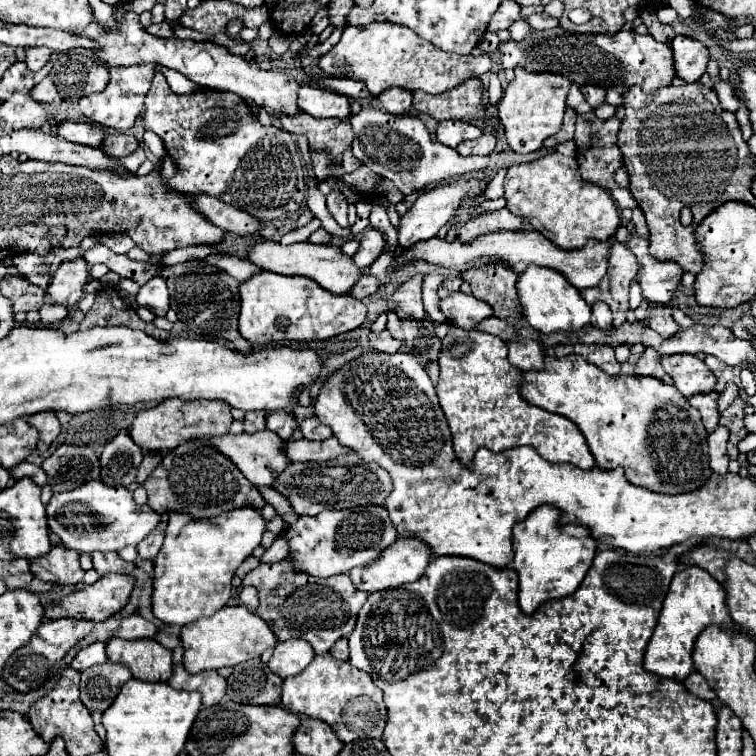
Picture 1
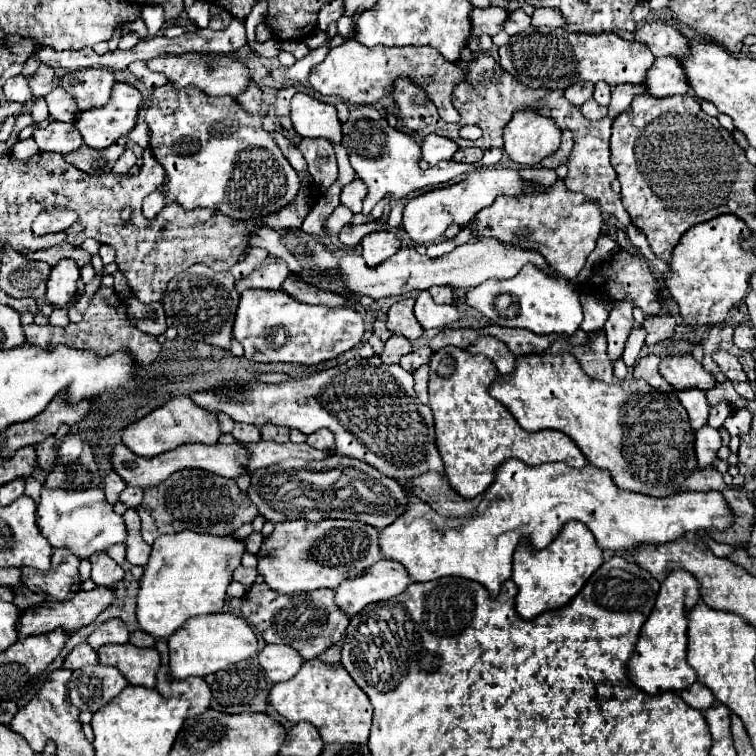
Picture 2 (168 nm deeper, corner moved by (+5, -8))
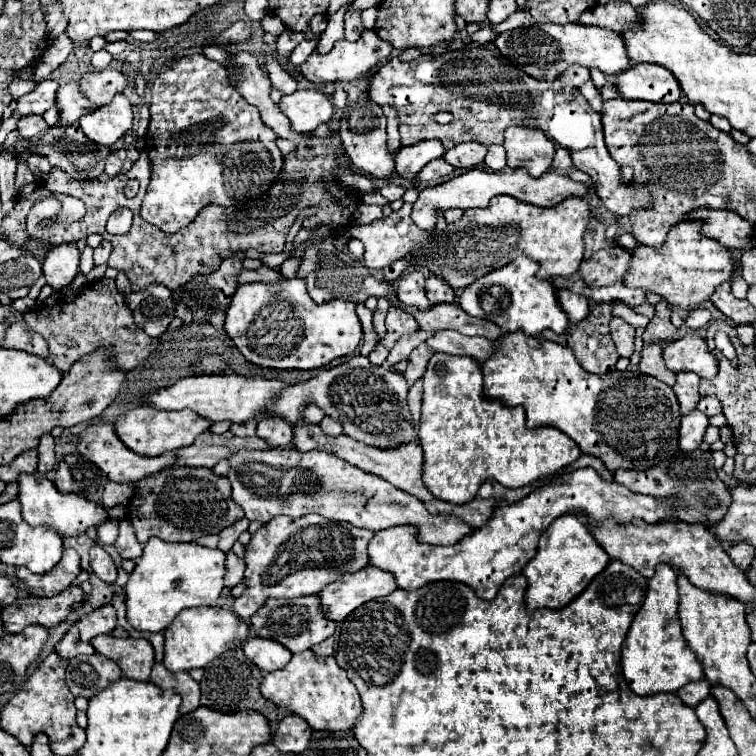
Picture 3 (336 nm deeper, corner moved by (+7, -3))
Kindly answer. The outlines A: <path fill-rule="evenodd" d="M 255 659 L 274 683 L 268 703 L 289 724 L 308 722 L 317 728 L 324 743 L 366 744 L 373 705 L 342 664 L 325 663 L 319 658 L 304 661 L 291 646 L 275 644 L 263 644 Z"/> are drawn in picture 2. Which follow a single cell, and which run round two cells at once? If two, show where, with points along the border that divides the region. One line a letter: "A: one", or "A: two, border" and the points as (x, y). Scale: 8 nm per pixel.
A: two, border (304, 661), (297, 672), (290, 678), (274, 683)

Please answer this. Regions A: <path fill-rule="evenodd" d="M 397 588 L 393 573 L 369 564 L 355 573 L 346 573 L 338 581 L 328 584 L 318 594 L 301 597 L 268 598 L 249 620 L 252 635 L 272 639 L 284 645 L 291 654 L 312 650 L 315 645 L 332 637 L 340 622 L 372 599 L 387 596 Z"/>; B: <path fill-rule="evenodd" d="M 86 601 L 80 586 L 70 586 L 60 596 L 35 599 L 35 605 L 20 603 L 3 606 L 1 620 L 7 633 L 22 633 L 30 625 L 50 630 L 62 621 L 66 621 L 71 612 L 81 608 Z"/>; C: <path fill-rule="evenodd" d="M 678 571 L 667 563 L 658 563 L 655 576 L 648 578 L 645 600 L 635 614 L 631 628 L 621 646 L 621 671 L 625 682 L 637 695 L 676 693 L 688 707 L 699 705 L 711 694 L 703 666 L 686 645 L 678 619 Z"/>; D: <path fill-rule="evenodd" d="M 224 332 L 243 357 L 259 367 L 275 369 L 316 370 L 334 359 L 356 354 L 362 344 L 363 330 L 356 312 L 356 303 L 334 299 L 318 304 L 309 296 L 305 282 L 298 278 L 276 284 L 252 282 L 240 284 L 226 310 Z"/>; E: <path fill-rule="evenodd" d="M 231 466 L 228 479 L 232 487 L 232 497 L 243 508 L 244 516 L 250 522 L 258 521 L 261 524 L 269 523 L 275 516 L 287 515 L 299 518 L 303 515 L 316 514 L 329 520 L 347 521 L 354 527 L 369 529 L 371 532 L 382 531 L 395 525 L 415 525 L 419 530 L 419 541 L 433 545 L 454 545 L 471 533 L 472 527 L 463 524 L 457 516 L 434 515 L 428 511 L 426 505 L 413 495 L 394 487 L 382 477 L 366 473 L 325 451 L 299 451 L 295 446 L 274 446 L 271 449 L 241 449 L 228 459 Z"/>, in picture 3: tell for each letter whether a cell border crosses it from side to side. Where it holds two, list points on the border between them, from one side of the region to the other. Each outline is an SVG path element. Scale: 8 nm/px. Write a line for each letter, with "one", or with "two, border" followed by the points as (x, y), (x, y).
A: two, border (319, 594), (320, 606), (324, 613), (339, 622)
B: one
C: two, border (704, 678), (687, 682), (675, 692)
D: one
E: one

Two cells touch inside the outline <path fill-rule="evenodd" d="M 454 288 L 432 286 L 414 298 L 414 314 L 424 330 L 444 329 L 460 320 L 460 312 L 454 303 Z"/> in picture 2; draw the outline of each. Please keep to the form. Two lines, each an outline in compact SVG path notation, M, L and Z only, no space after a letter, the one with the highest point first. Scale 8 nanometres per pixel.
M432 286L428 290L434 302L445 305L455 304L453 291L454 288L450 286Z
M421 291L414 298L414 314L424 330L444 329L460 320L460 312L455 304L437 304L428 291Z

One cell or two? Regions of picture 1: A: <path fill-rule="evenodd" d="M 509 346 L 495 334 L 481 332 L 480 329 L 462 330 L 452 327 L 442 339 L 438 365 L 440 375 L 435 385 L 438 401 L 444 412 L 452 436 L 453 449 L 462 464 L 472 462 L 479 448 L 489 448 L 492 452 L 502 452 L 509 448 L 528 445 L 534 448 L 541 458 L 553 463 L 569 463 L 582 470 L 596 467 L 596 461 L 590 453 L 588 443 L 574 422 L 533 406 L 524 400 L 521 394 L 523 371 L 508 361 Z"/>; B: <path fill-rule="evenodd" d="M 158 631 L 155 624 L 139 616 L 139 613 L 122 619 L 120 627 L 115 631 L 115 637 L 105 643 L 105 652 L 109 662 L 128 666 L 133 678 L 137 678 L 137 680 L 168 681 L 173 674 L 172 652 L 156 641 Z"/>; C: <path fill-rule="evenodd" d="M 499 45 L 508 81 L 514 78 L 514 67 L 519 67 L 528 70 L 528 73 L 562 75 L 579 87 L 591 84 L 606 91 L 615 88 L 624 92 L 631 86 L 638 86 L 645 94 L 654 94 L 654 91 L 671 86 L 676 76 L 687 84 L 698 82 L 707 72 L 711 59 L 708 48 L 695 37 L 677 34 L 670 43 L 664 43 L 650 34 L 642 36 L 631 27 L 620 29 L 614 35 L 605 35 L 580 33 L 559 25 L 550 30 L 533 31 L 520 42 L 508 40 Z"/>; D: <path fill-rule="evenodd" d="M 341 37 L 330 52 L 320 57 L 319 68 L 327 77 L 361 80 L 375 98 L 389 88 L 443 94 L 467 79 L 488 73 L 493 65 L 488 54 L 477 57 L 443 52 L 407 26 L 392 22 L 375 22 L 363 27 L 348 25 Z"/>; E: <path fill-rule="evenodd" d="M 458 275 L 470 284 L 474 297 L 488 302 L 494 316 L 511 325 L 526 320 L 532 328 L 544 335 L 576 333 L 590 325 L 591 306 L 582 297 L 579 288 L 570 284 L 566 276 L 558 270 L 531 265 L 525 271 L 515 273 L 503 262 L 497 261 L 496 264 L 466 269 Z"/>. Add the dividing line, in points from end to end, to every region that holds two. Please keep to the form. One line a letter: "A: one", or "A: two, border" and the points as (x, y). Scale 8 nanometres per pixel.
A: one
B: two, border (115, 637), (122, 637), (124, 639), (151, 637), (154, 639)
C: two, border (670, 43), (673, 60), (675, 76)
D: one
E: two, border (519, 273), (515, 285), (518, 301), (525, 319)

